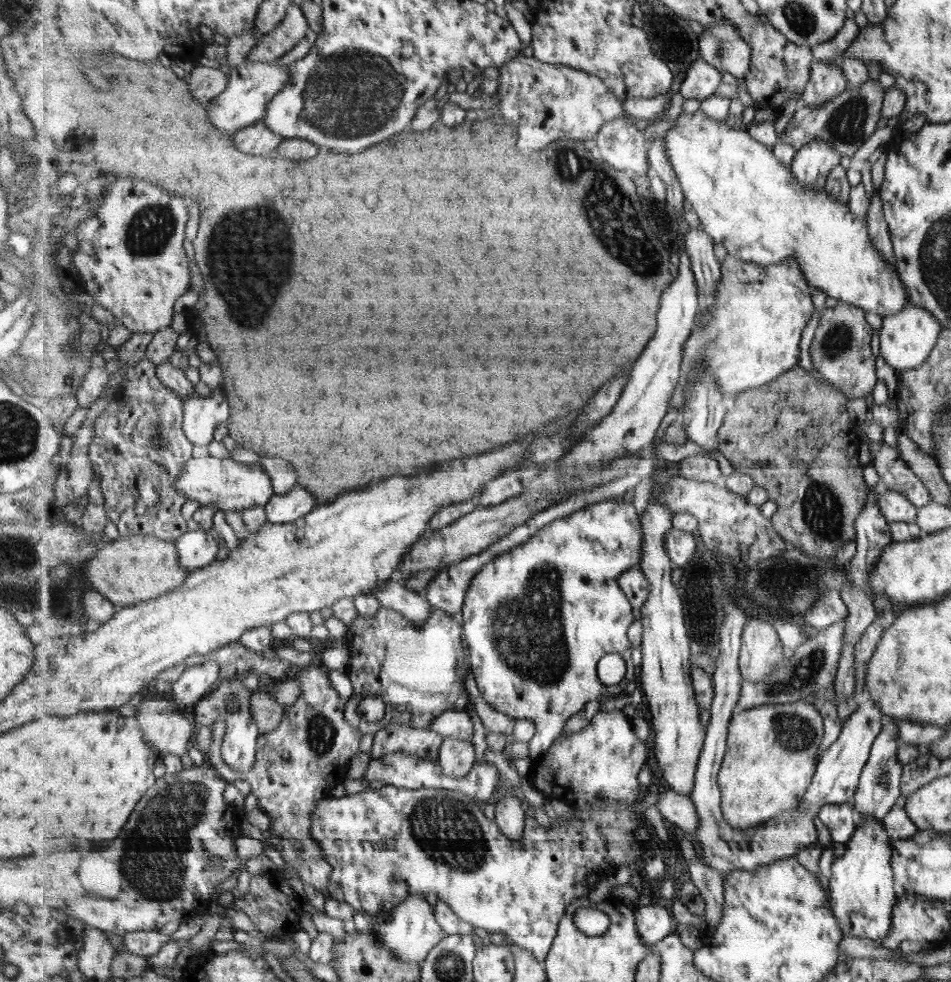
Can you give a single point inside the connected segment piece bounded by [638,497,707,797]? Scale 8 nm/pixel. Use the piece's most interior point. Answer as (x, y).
(667, 684)

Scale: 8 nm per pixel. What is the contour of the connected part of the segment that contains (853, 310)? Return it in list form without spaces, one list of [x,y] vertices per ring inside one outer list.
[[[837,304],[825,309],[809,348],[813,366],[826,381],[843,391],[847,398],[866,399],[877,386],[877,366],[871,348],[873,328],[865,320],[865,311],[855,305]]]

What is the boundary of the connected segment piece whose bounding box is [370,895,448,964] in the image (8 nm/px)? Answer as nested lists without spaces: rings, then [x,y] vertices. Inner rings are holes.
[[[424,895],[405,896],[397,909],[370,918],[373,925],[375,925],[375,932],[378,933],[379,938],[382,938],[382,943],[387,944],[387,947],[391,947],[391,951],[395,951],[395,955],[399,959],[403,962],[410,962],[410,964],[424,962],[433,951],[433,948],[448,936],[447,932],[437,923],[435,905],[429,904]]]

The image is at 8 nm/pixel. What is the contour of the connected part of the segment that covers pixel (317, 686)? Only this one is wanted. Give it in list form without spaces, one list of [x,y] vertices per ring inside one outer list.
[[[309,665],[305,668],[297,672],[295,676],[295,681],[302,686],[301,698],[295,701],[294,705],[285,706],[286,713],[283,715],[279,728],[266,732],[258,738],[257,760],[249,773],[233,771],[222,757],[222,744],[226,733],[224,720],[217,720],[211,724],[213,742],[210,749],[203,754],[205,762],[215,768],[224,779],[241,779],[250,783],[251,792],[258,799],[258,807],[269,816],[273,824],[268,835],[279,837],[282,840],[283,858],[294,867],[303,882],[311,884],[313,888],[328,895],[333,866],[324,857],[320,842],[312,835],[312,820],[318,802],[349,776],[350,762],[355,755],[359,754],[359,744],[361,744],[363,733],[346,719],[347,700],[341,698],[339,691],[333,686],[327,669],[316,665]]]

